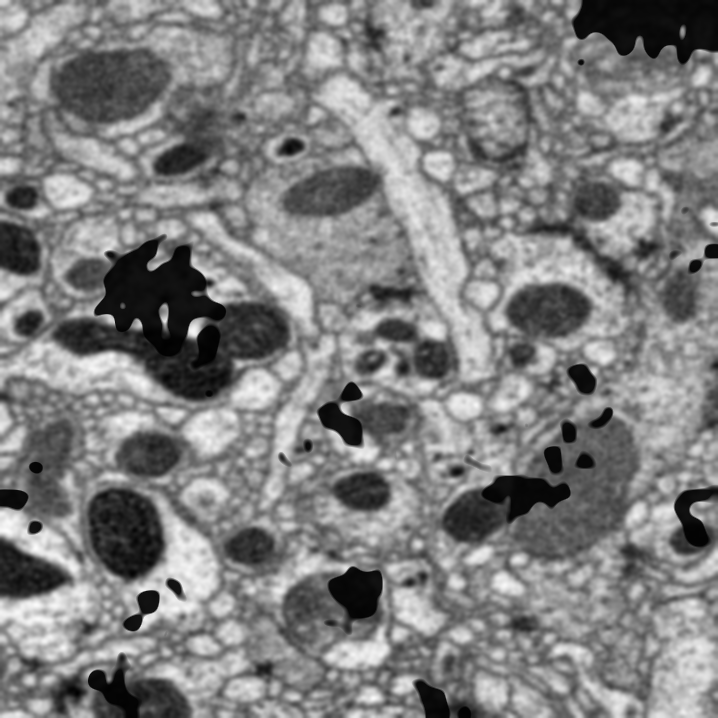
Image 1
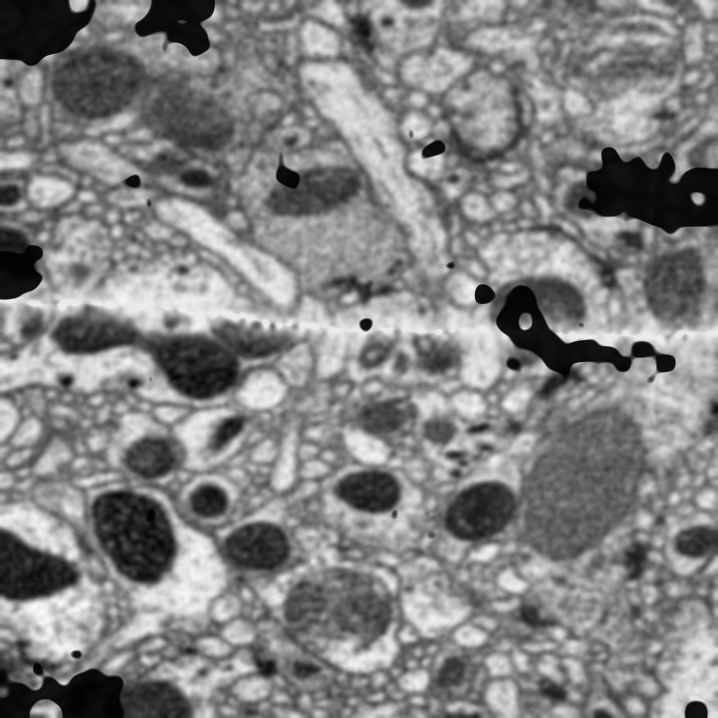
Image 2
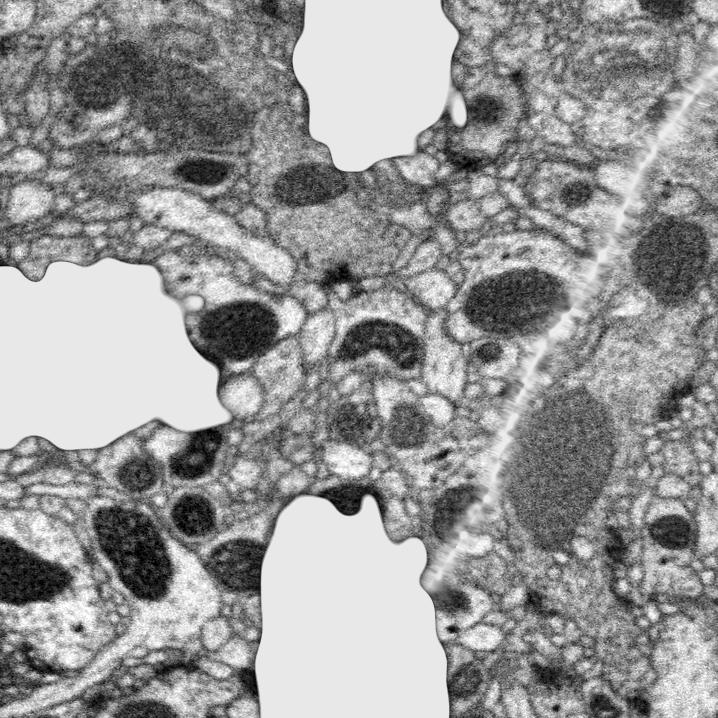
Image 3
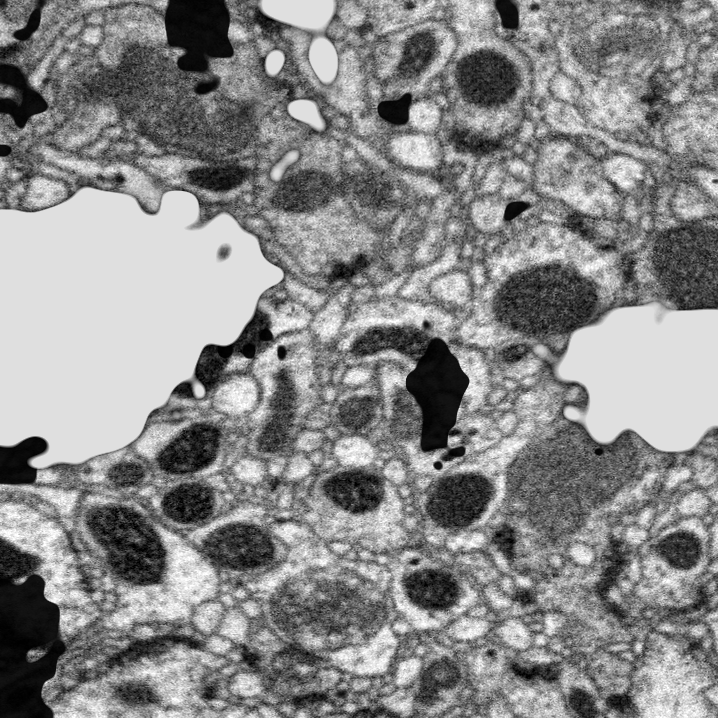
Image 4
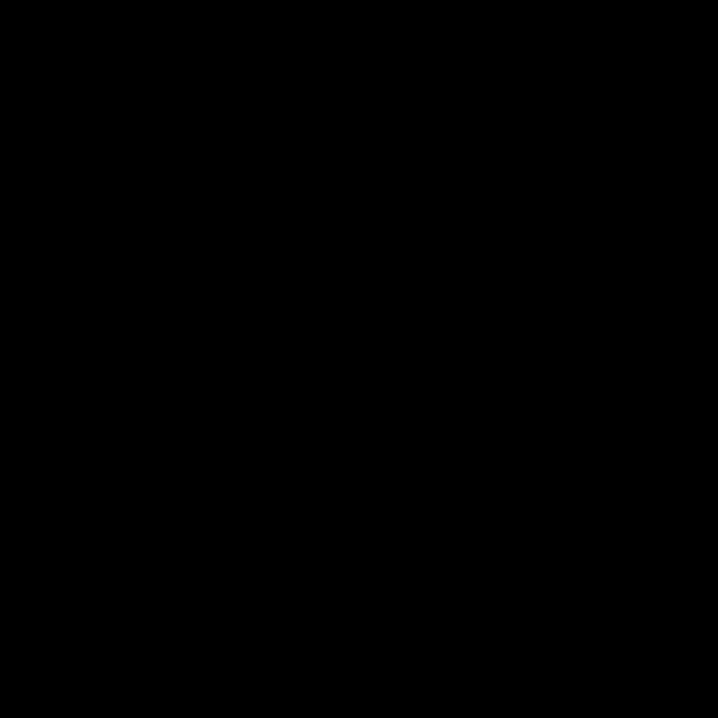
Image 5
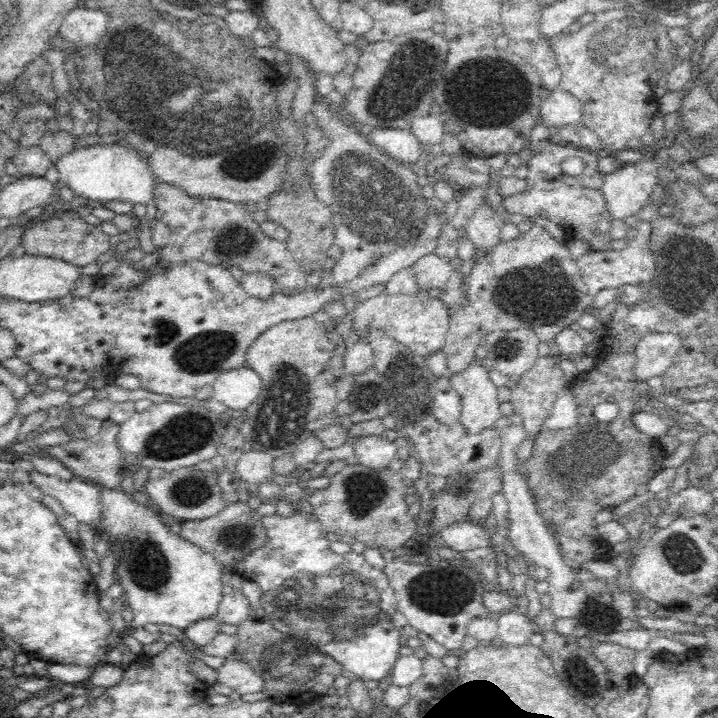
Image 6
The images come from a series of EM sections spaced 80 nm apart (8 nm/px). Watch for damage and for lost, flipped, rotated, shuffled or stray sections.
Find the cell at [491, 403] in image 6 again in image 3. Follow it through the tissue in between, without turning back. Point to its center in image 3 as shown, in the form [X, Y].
[445, 369]

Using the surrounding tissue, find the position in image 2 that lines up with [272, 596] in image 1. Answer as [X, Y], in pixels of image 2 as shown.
[280, 596]

